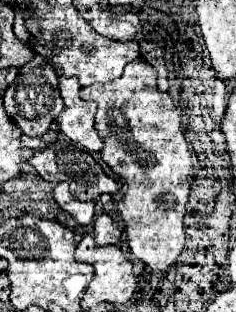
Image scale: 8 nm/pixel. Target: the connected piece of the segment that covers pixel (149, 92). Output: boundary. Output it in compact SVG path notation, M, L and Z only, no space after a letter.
M143 57L131 61L119 79L83 87L79 95L97 103L95 129L103 139L101 157L127 183L119 213L123 213L129 249L153 271L165 271L185 245L183 215L193 171L183 149L181 115L171 95L159 93L157 71Z

